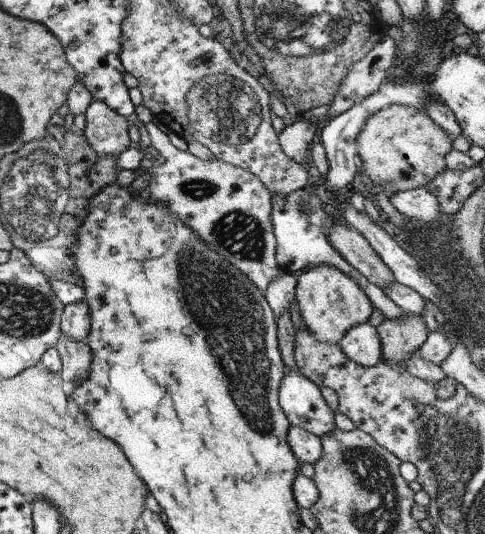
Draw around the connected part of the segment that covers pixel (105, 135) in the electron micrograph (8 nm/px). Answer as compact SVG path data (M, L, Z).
M93 100L85 111L86 125L82 134L86 137L90 147L98 153L98 155L120 155L126 149L133 145L128 136L129 121L128 118L112 111L104 101Z

